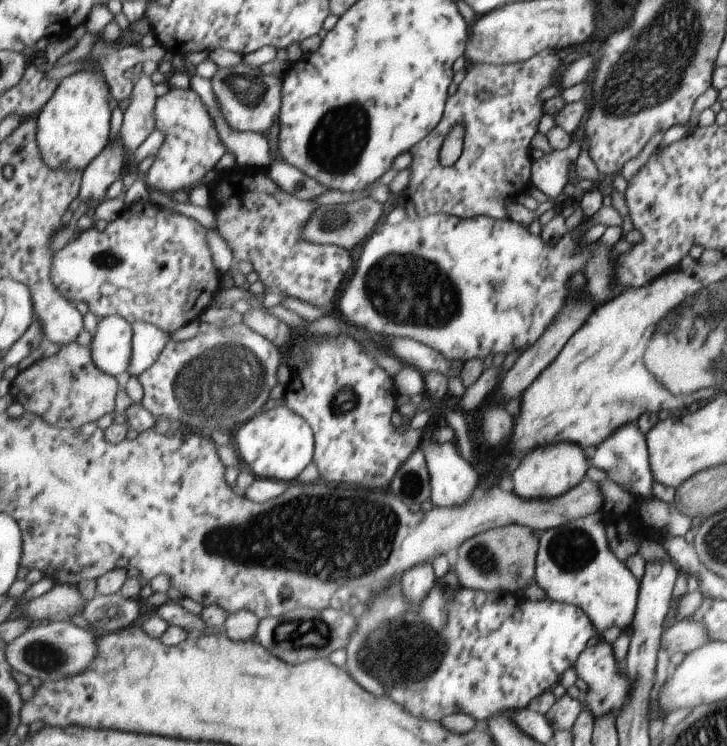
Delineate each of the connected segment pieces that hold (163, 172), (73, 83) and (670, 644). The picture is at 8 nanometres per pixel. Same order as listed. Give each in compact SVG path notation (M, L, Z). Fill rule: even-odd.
M170 88L165 96L157 98L155 114L156 130L165 134L165 144L144 175L147 189L161 190L169 195L179 190L189 192L205 182L205 176L215 170L227 148L213 124L213 116L209 114L205 101L193 89Z
M91 59L89 70L77 71L61 79L53 98L45 104L38 118L38 144L43 160L55 170L84 172L105 150L111 138L111 86L97 60Z
M688 617L673 623L660 636L661 648L669 655L679 651L681 654L689 654L704 644L709 644L705 626Z

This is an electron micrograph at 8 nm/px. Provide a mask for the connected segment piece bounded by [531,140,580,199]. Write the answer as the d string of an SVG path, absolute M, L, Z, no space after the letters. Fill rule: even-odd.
M570 142L567 148L551 150L531 164L531 182L549 198L561 194L567 184L567 166L579 156L579 142Z

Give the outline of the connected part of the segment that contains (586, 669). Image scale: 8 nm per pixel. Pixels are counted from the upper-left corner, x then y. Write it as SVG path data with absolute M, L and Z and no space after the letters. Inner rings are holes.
M600 641L594 646L587 646L587 650L583 651L575 660L574 671L576 678L581 678L587 686L586 694L582 694L579 698L581 710L587 708L593 716L593 722L606 713L611 713L616 722L619 710L623 708L623 704L627 704L629 680L627 680L624 670L618 668L617 655L613 645Z

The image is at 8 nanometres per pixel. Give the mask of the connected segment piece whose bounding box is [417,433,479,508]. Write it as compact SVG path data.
M430 433L423 436L423 440L417 444L417 450L423 454L425 460L425 468L429 474L429 484L431 484L430 501L432 506L441 506L441 508L449 508L449 506L461 506L469 500L469 496L473 494L479 478L475 474L475 470L459 456L457 448L450 442L437 444L433 442L433 436Z

